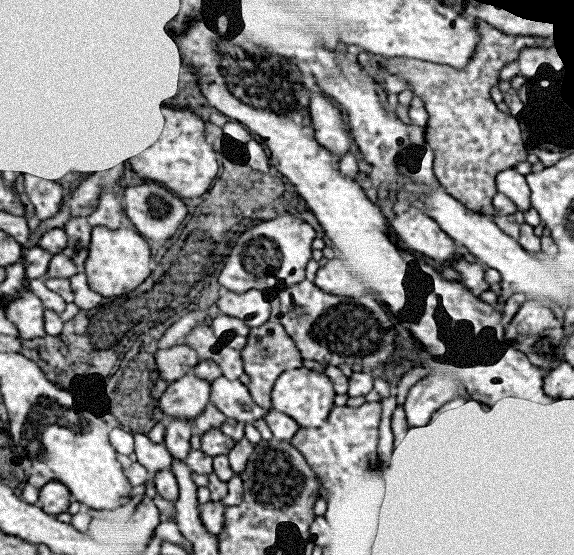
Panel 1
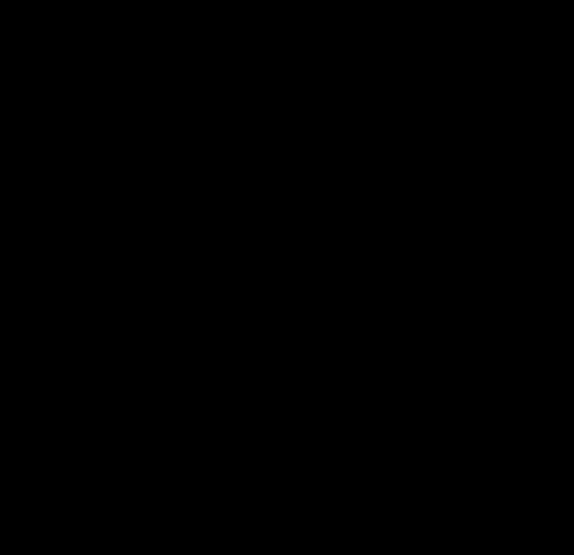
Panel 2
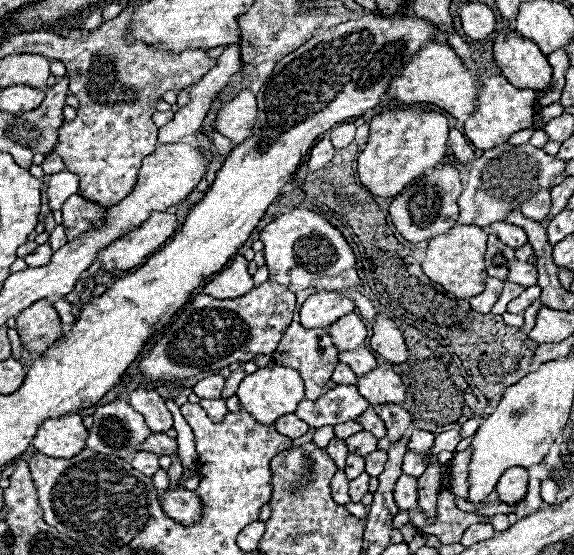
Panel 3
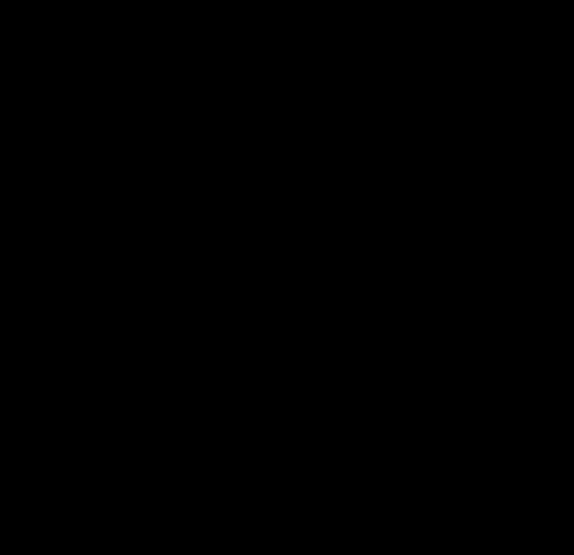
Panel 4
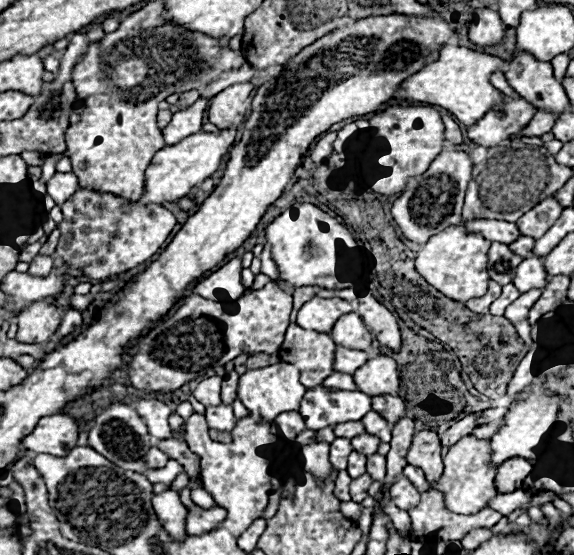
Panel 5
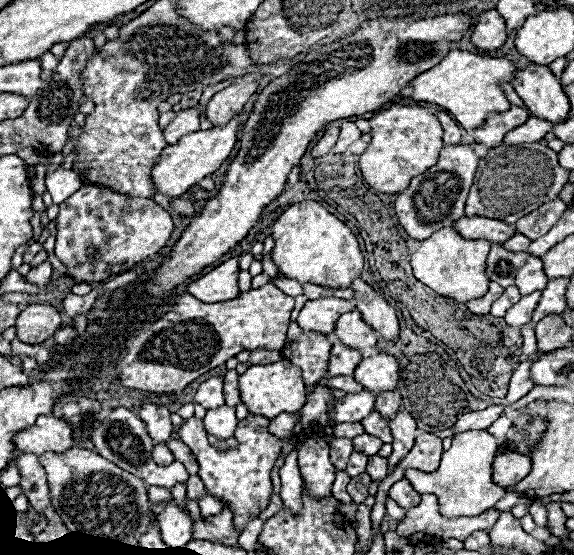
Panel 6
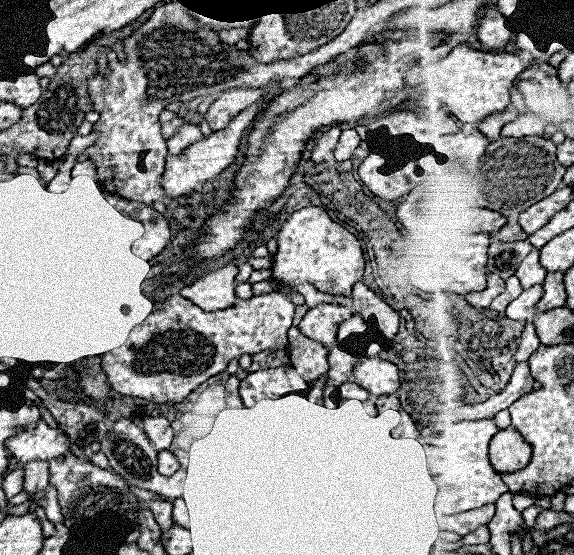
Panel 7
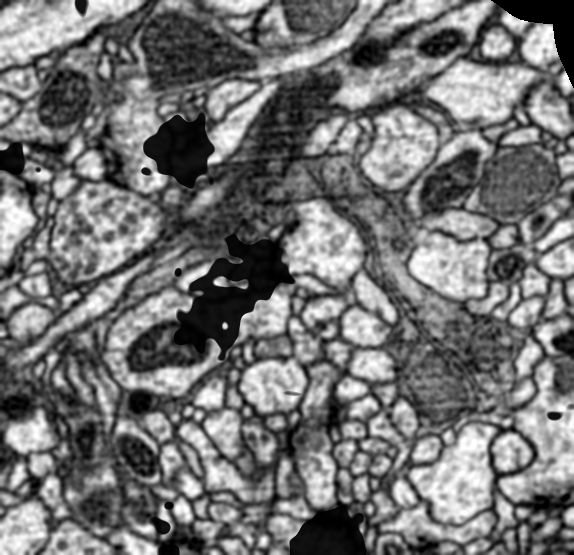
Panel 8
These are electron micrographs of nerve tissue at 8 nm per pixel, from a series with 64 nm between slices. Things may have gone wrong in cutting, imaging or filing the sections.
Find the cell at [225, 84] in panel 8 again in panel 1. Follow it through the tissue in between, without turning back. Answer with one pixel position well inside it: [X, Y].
[328, 130]

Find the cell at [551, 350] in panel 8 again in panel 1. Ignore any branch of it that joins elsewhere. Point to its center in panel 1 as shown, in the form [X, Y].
[26, 314]

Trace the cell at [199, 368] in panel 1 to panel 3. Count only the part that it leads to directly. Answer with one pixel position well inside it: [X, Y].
[361, 362]

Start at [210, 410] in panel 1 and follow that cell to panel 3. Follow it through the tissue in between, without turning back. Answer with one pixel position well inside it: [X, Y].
[372, 424]

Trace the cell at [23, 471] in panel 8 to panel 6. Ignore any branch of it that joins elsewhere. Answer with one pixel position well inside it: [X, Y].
[11, 478]

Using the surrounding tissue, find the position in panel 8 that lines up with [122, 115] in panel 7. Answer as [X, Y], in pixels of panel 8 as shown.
[122, 107]

